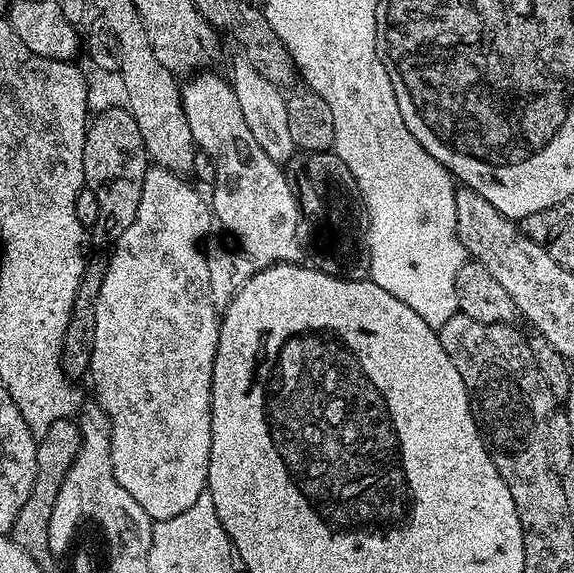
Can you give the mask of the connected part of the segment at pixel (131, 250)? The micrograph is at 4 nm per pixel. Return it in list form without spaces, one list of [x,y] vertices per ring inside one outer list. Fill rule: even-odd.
[[[152,167],[146,172],[144,179],[144,195],[140,195],[140,207],[136,210],[136,219],[132,219],[132,227],[124,231],[113,242],[114,253],[109,254],[106,274],[100,283],[99,299],[96,304],[96,339],[90,356],[89,380],[94,380],[94,389],[98,392],[97,404],[110,419],[110,454],[112,455],[112,471],[116,475],[116,483],[148,511],[151,521],[173,519],[181,515],[200,495],[206,492],[208,479],[208,463],[212,451],[212,411],[210,410],[210,392],[212,391],[212,367],[216,359],[218,346],[219,310],[214,308],[212,295],[208,291],[208,263],[204,252],[206,232],[212,226],[212,209],[206,201],[186,182],[185,176],[173,173],[170,169]]]

